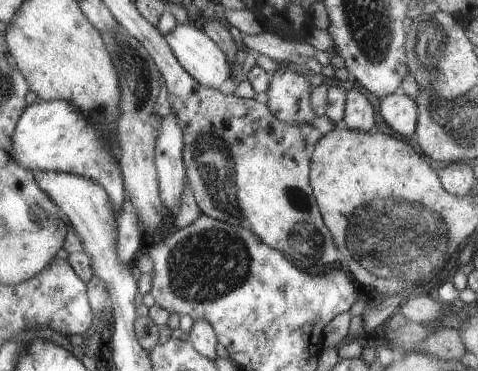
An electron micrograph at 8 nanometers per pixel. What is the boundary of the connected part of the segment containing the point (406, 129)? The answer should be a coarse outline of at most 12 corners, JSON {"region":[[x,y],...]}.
{"region":[[399,91],[379,108],[385,122],[408,136],[419,123],[417,99]]}

